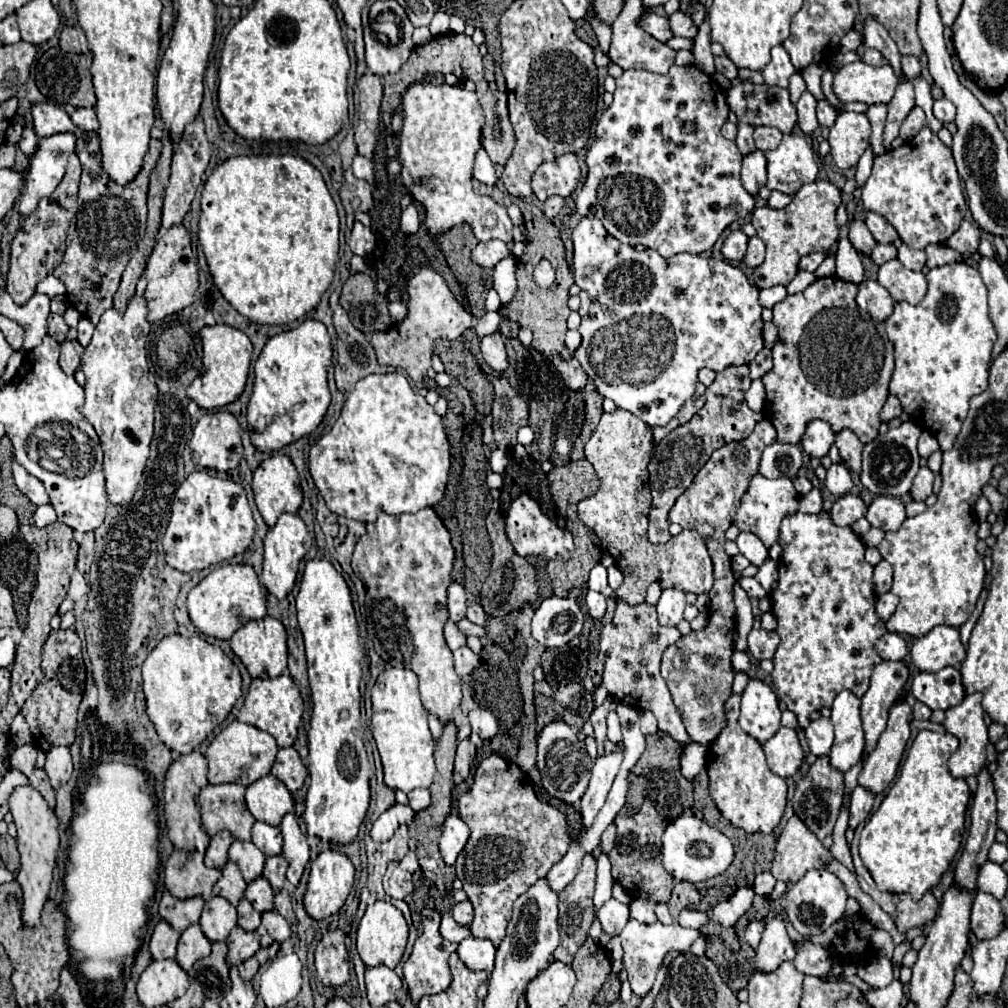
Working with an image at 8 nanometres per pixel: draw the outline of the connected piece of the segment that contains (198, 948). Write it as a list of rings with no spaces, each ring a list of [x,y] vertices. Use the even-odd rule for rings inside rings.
[[[192,924],[190,928],[186,928],[178,940],[178,954],[176,954],[176,962],[184,968],[190,970],[194,966],[196,960],[206,958],[210,954],[210,940],[202,934],[198,924]]]

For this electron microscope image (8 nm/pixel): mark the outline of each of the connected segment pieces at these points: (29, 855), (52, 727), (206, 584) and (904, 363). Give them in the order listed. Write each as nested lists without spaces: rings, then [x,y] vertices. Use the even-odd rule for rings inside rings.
[[[22,786],[22,788],[14,790],[14,794],[10,798],[10,812],[12,812],[14,824],[18,828],[16,840],[18,840],[18,852],[20,852],[20,872],[16,874],[16,880],[22,886],[22,898],[24,898],[22,924],[26,924],[28,928],[36,928],[40,924],[42,906],[48,900],[52,872],[56,866],[56,850],[60,844],[58,818],[48,808],[46,800],[32,786]]]
[[[74,630],[52,632],[42,648],[42,672],[44,680],[34,688],[30,700],[22,706],[22,714],[32,730],[34,744],[46,752],[50,746],[70,746],[76,732],[76,712],[84,692],[86,666],[82,660],[80,638]]]
[[[224,564],[214,568],[188,594],[188,614],[192,624],[206,636],[230,640],[232,634],[248,620],[262,620],[266,616],[264,588],[250,564]]]
[[[964,262],[932,268],[928,272],[926,298],[916,306],[898,302],[892,316],[884,324],[888,338],[894,344],[896,358],[896,368],[890,380],[890,394],[898,396],[904,412],[910,414],[910,420],[918,424],[920,430],[930,432],[938,440],[940,450],[950,450],[968,414],[970,398],[984,392],[988,386],[990,354],[996,342],[996,330],[992,320],[988,318],[988,290],[978,270]]]

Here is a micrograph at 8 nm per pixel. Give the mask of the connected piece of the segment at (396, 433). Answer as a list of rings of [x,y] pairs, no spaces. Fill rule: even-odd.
[[[400,372],[370,374],[356,382],[332,430],[310,448],[308,468],[316,488],[326,500],[326,506],[334,514],[358,522],[374,522],[380,510],[396,516],[418,512],[420,508],[434,506],[442,500],[450,472],[450,444],[442,418],[422,394],[416,394],[410,388],[408,380]]]

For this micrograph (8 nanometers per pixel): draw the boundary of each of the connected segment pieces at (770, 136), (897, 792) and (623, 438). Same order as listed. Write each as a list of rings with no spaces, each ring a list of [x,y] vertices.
[[[756,126],[756,128],[754,128],[754,142],[756,142],[756,148],[758,148],[760,152],[778,148],[782,136],[784,136],[784,134],[782,134],[778,128],[770,128],[770,126]]]
[[[920,730],[898,778],[880,808],[870,814],[860,834],[860,858],[878,890],[908,892],[914,900],[920,900],[924,892],[940,882],[960,850],[970,790],[966,780],[952,778],[948,770],[948,758],[956,748],[958,740],[952,734]]]
[[[622,408],[604,412],[592,438],[584,446],[586,460],[594,466],[602,484],[594,496],[584,498],[578,504],[578,518],[596,532],[600,542],[612,554],[616,566],[622,570],[624,584],[616,590],[616,598],[622,598],[628,604],[644,602],[646,590],[654,580],[660,580],[662,588],[694,594],[710,592],[714,582],[712,560],[698,532],[682,530],[666,544],[650,544],[646,538],[648,510],[652,504],[648,488],[648,462],[652,450],[654,440],[648,424]]]

